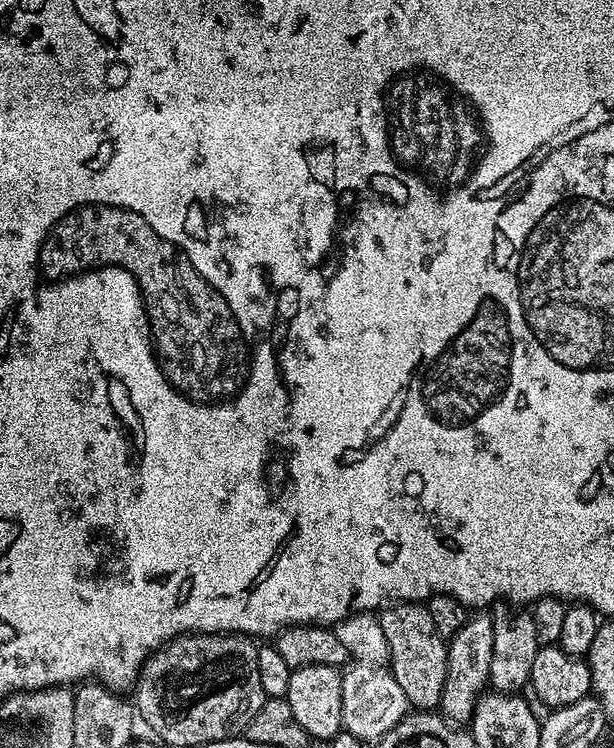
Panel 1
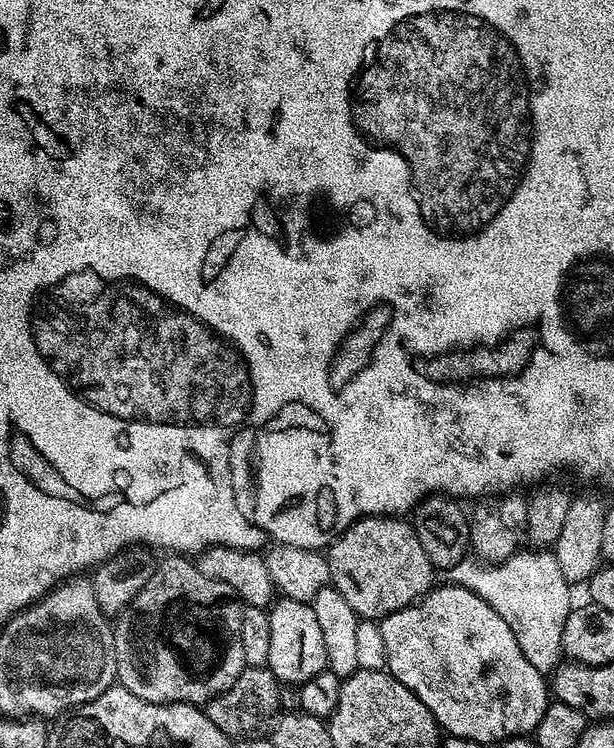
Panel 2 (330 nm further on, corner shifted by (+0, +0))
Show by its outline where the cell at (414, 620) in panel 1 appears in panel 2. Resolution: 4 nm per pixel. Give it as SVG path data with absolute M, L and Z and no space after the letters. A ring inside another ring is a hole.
M366 516L350 525L337 540L332 541L326 549L326 555L332 575L331 587L336 588L342 594L342 598L350 602L350 610L354 610L356 615L365 621L379 622L398 610L409 608L410 605L423 600L434 587L434 569L430 558L426 558L426 550L422 550L418 534L404 518Z

